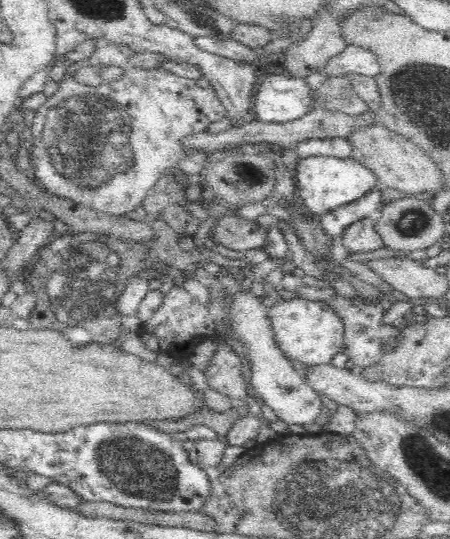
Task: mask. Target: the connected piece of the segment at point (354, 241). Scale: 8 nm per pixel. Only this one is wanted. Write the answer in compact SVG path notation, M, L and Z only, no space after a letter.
M378 215L370 216L352 224L342 236L343 244L350 252L370 252L385 246L384 239L377 232Z

